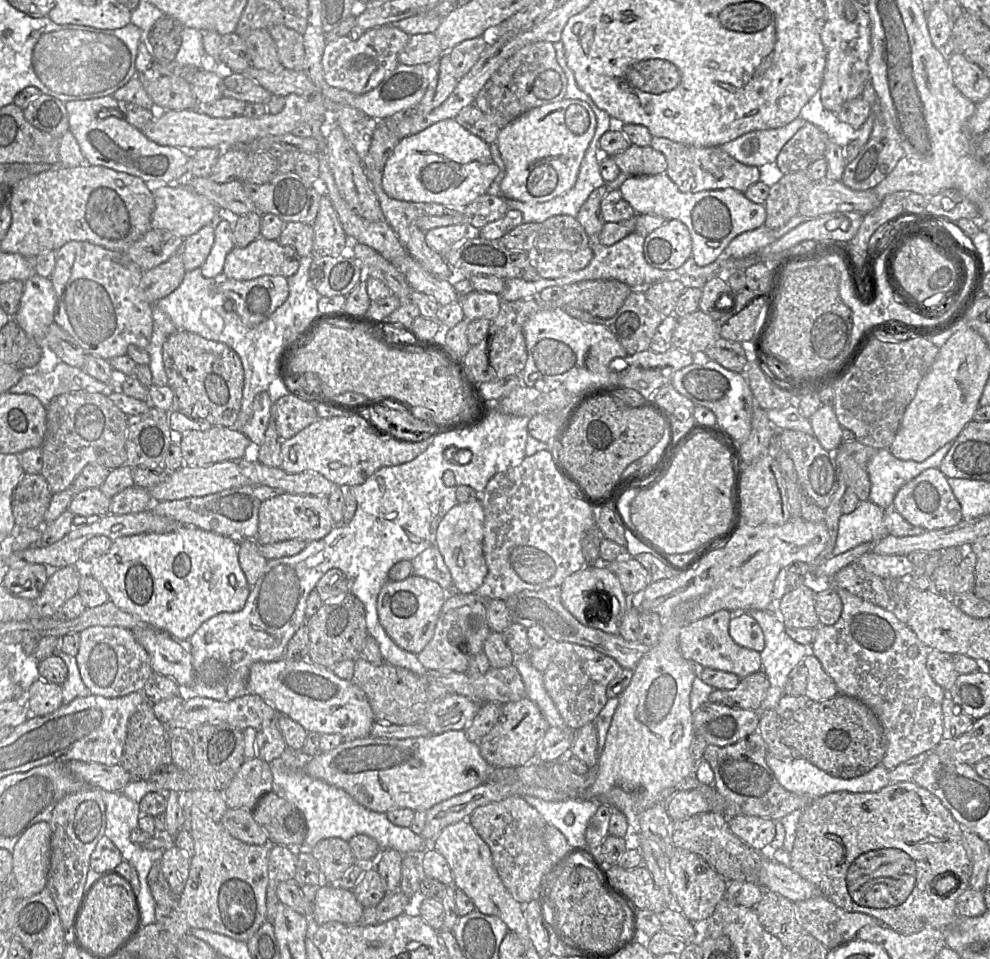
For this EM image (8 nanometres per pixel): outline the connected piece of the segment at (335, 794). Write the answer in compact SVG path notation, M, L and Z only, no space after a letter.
M286 748L282 755L270 762L272 773L272 792L297 807L306 820L307 833L302 846L298 849L311 849L327 838L341 838L349 841L353 836L364 834L374 839L381 850L393 849L404 854L421 855L430 844L411 831L409 827L392 824L386 813L368 810L358 804L343 789L313 778L304 771L304 766L312 756L302 751Z

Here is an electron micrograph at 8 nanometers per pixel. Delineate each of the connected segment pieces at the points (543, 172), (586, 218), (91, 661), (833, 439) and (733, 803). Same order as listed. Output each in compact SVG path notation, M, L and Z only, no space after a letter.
M564 98L533 108L501 128L496 139L505 165L501 191L511 199L541 203L571 189L596 125L596 116L586 102Z
M605 184L592 191L576 217L589 236L590 247L603 246L599 244L599 234L605 224L601 214L600 204L607 193L607 185Z
M93 626L80 633L77 665L92 695L116 698L143 690L154 672L149 654L135 639L133 631L122 627Z
M821 407L809 418L815 438L829 452L835 452L842 444L842 427L839 424L834 408Z
M758 731L745 737L745 738L743 738L743 739L741 739L741 740L739 740L738 742L736 742L732 745L728 745L728 746L708 745L706 747L703 758L704 758L704 760L706 760L710 764L710 766L714 772L714 783L713 783L713 785L714 785L715 789L722 796L722 798L726 801L726 814L724 814L724 815L728 819L729 819L729 817L733 817L736 815L748 815L748 816L758 816L758 817L767 818L767 819L771 819L771 820L781 820L783 817L790 814L794 810L805 809L814 799L818 798L818 797L804 796L802 794L797 794L797 793L793 793L793 792L786 790L778 782L773 771L768 766L767 761L766 761L767 755L768 755L767 745L765 743L764 739L762 738L761 734Z

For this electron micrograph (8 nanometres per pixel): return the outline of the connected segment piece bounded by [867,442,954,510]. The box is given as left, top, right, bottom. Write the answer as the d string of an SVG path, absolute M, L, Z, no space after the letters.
M947 443L923 462L899 460L889 449L878 450L867 465L871 483L869 501L883 510L893 508L893 500L899 489L925 470L939 469L953 443Z

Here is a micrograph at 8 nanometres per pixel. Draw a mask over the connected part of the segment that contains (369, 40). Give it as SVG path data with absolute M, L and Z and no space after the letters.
M382 25L365 31L357 40L342 36L326 43L322 66L325 82L334 88L353 94L364 94L376 88L385 75L398 65L399 53L409 41L409 35L392 25Z

